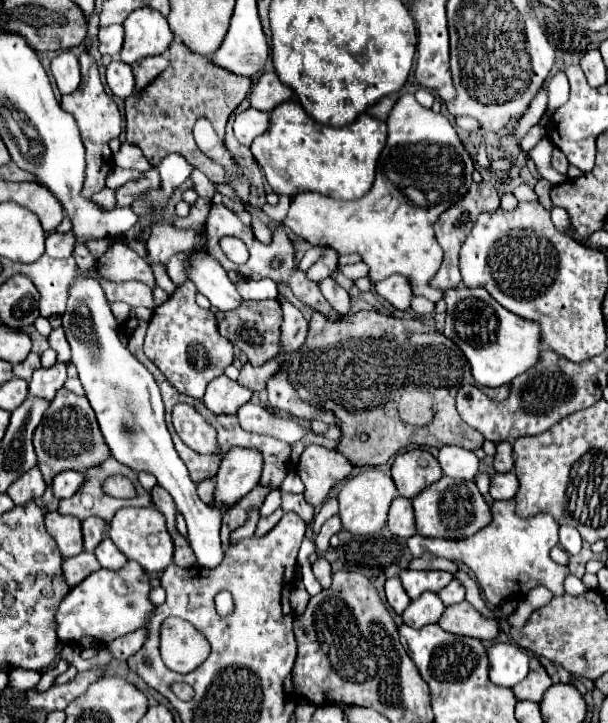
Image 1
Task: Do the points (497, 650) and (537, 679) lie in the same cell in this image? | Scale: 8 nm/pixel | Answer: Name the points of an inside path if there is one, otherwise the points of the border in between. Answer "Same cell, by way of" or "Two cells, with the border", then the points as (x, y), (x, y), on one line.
Two cells, with the border (512, 689), (529, 674), (529, 661), (532, 659)

